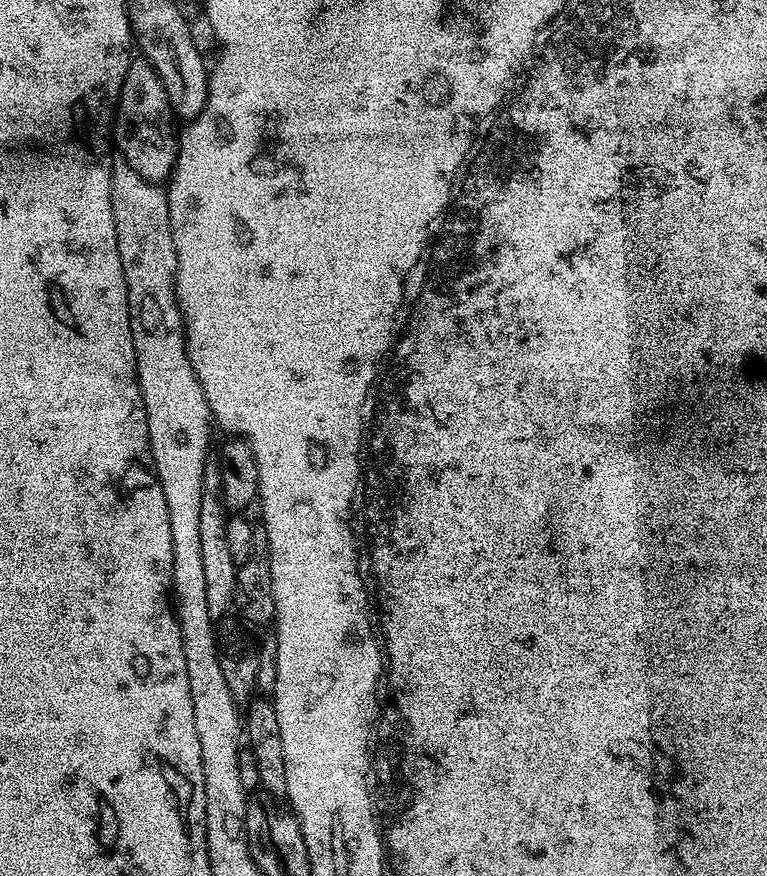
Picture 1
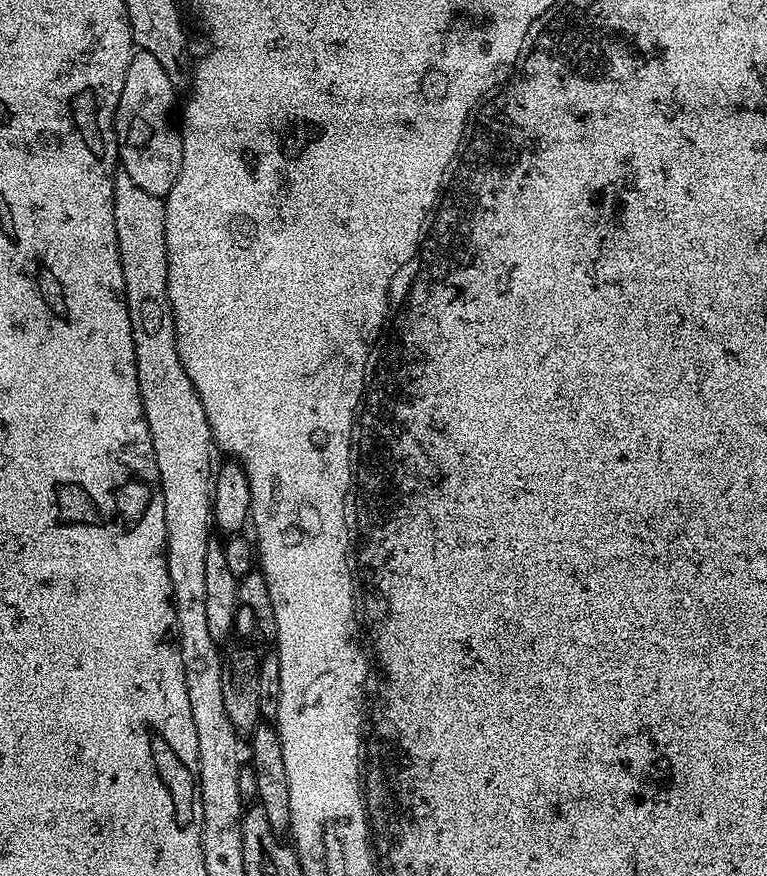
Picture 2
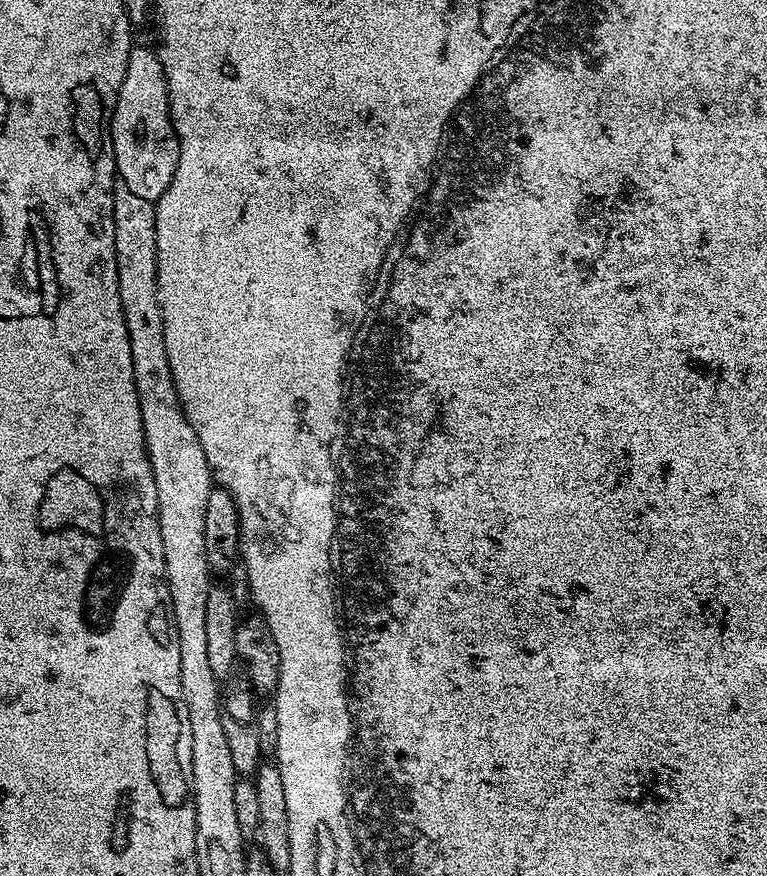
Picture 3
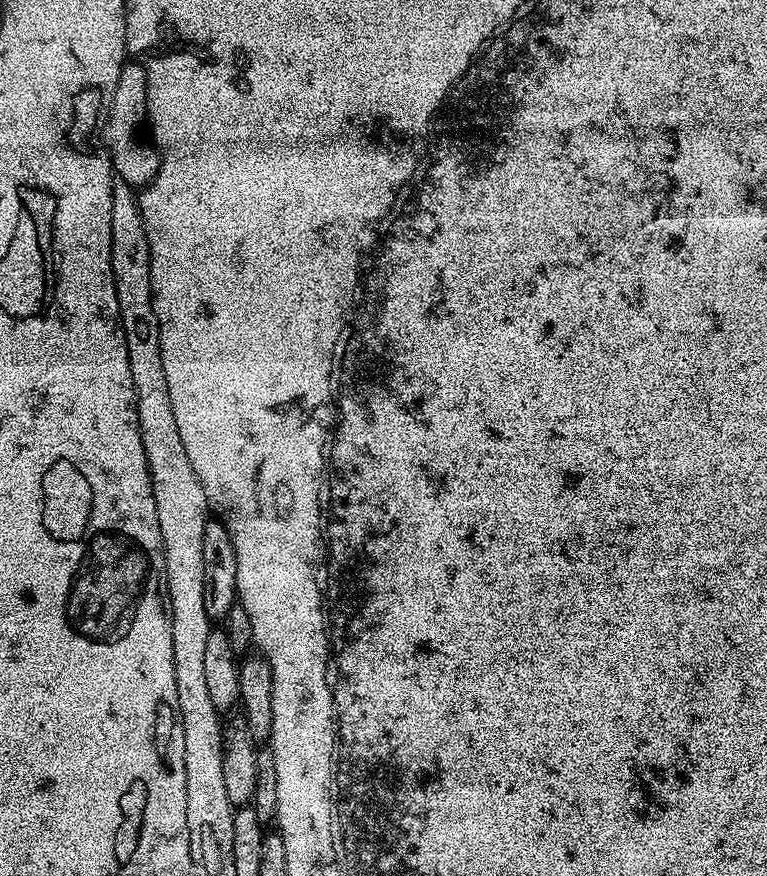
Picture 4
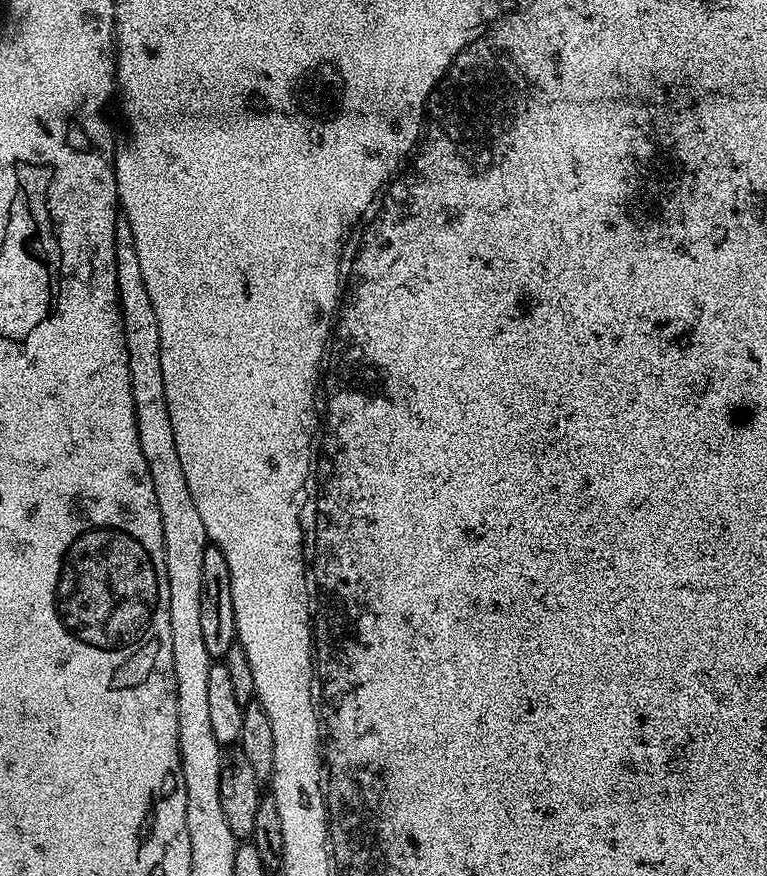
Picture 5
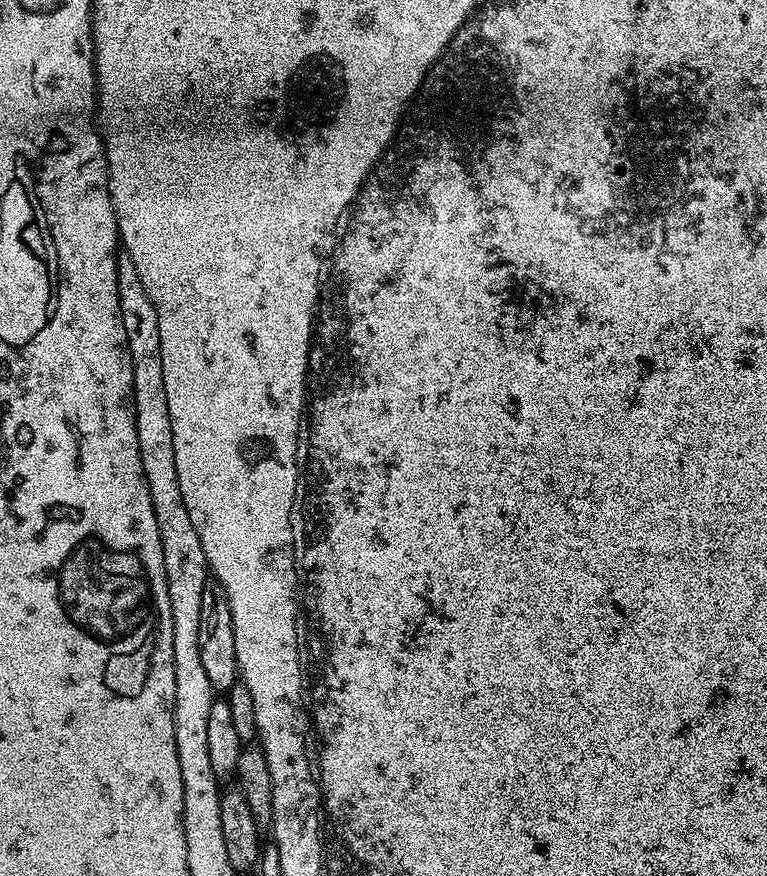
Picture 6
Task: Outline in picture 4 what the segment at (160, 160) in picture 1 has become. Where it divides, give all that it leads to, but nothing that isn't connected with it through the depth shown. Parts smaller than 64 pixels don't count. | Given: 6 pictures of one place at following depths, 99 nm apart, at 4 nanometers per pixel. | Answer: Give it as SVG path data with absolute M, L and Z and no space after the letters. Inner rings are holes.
M133 60L125 61L122 73L118 76L114 98L106 112L106 119L101 127L104 145L109 151L115 175L133 188L144 188L152 183L160 169L160 156L155 147L149 142L138 138L147 119L148 103L146 102L145 70Z

